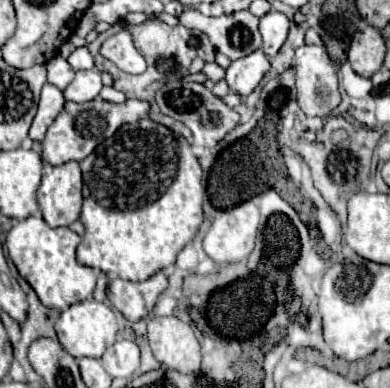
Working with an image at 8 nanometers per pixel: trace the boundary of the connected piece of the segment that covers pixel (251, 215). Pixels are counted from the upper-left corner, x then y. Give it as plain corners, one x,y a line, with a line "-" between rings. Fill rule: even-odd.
252,201
218,211
204,237
204,251
218,265
242,261
254,249
256,231
258,207

